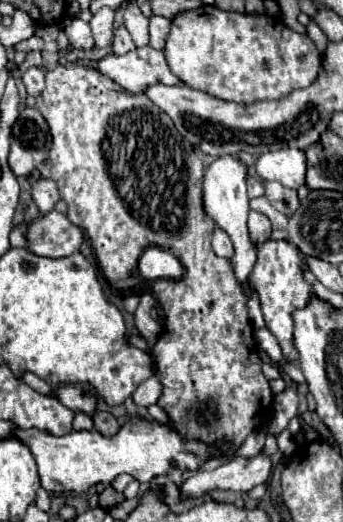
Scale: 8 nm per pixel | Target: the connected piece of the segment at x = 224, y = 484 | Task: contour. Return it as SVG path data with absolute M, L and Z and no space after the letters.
M265 453L257 457L243 459L233 457L213 471L197 471L181 485L183 497L199 497L213 489L231 489L231 491L251 491L253 487L265 483L271 475L271 459Z

